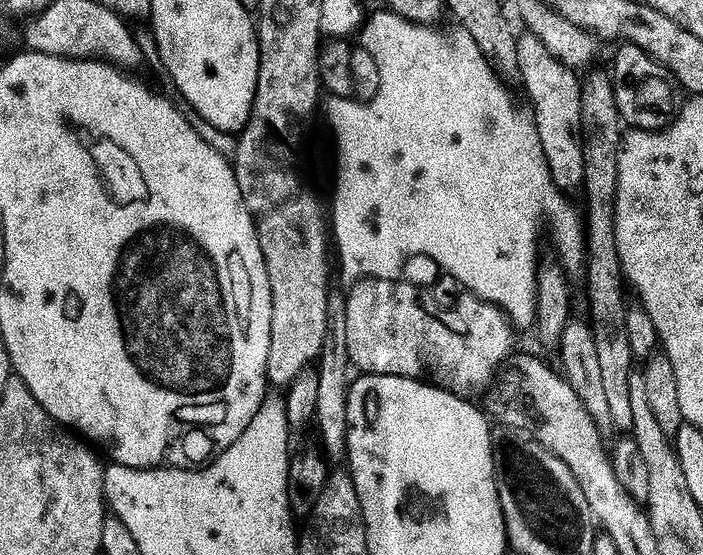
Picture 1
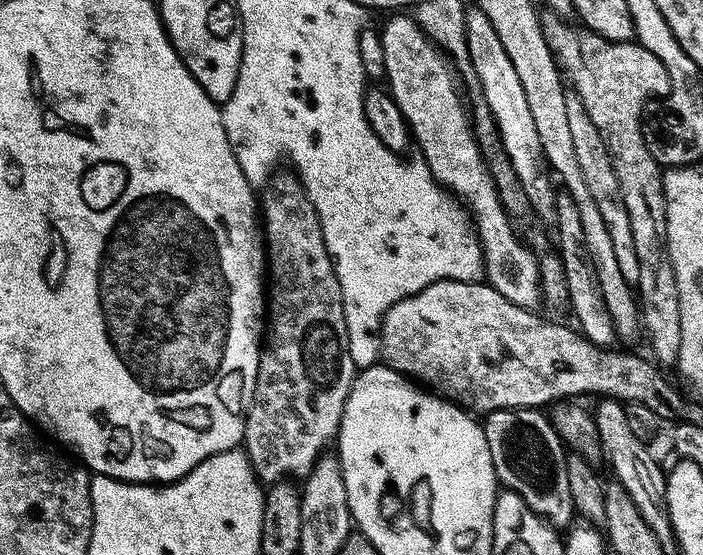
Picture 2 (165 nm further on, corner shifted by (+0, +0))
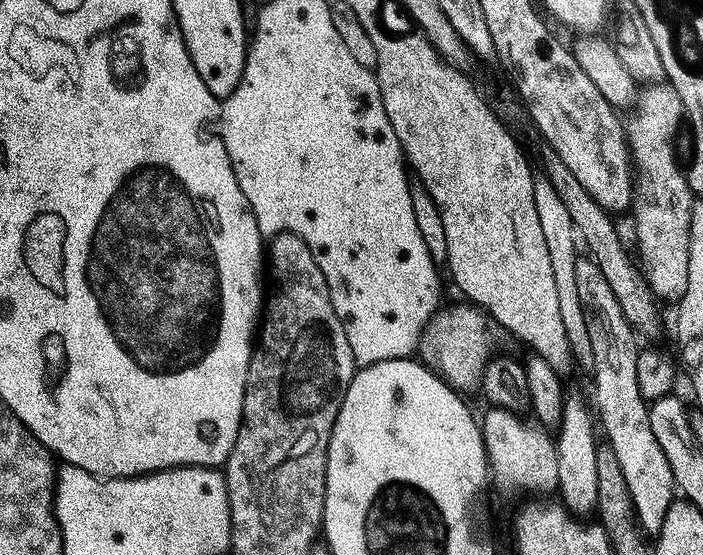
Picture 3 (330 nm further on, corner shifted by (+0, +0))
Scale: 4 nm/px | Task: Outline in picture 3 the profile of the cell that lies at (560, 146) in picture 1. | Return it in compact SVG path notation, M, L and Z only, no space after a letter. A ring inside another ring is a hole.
M577 259L574 279L578 282L578 298L584 307L586 326L590 330L590 346L594 350L594 366L590 376L593 376L592 396L596 399L597 408L595 411L598 413L599 423L600 420L604 423L604 432L608 435L609 446L612 447L611 459L618 462L622 478L626 478L639 527L645 533L656 534L666 518L664 504L672 504L678 489L670 470L670 462L666 462L666 454L662 454L662 446L658 446L658 438L654 438L654 430L650 430L649 405L632 404L632 400L640 397L638 374L634 370L638 337L626 322L622 306L618 306L618 298L614 298L614 290L610 290L595 260ZM612 400L624 400L624 408L620 408L620 404L612 404Z

